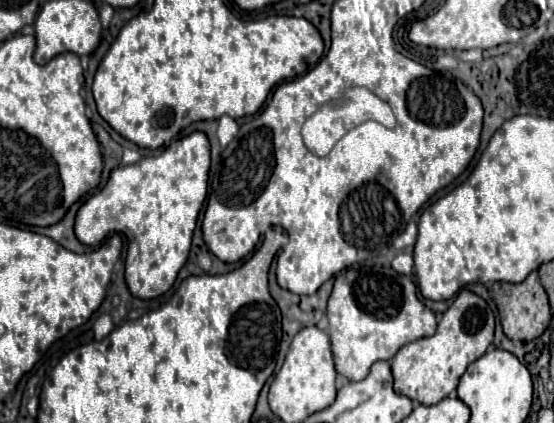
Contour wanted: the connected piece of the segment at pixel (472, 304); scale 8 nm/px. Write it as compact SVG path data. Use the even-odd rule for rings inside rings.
M464 289L458 293L456 301L444 313L438 331L432 337L418 339L414 343L404 345L392 359L392 375L394 375L394 391L410 397L420 405L436 405L456 391L458 381L466 367L480 359L488 345L494 339L494 313L490 305Z

